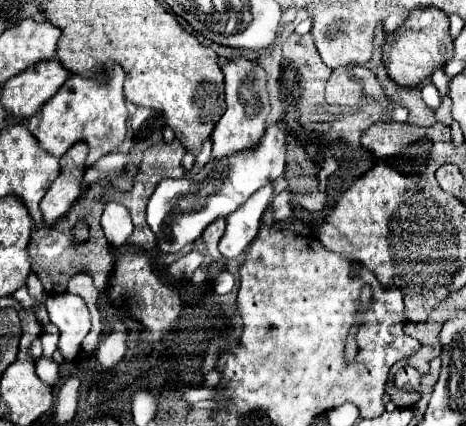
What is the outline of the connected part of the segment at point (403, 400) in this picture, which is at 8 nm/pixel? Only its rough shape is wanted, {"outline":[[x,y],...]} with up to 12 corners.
{"outline":[[393,378],[387,382],[387,394],[399,408],[415,404],[419,392],[399,390]]}

